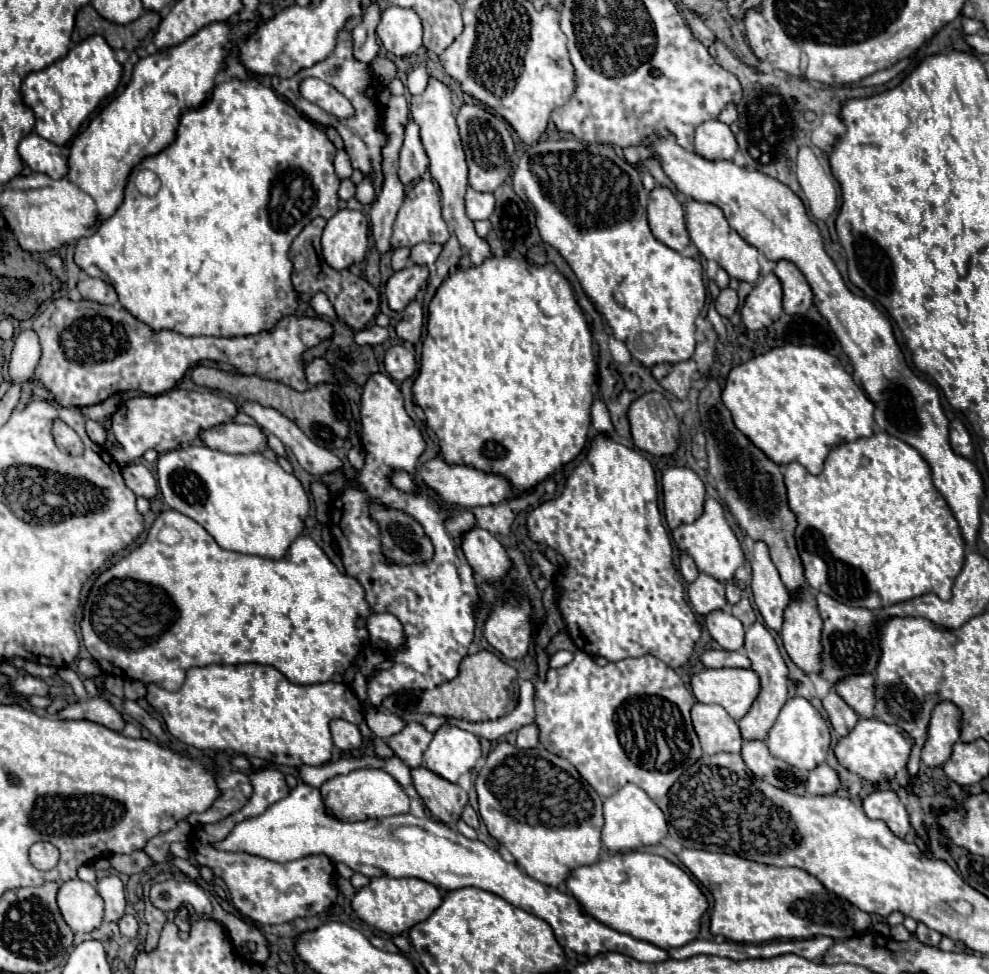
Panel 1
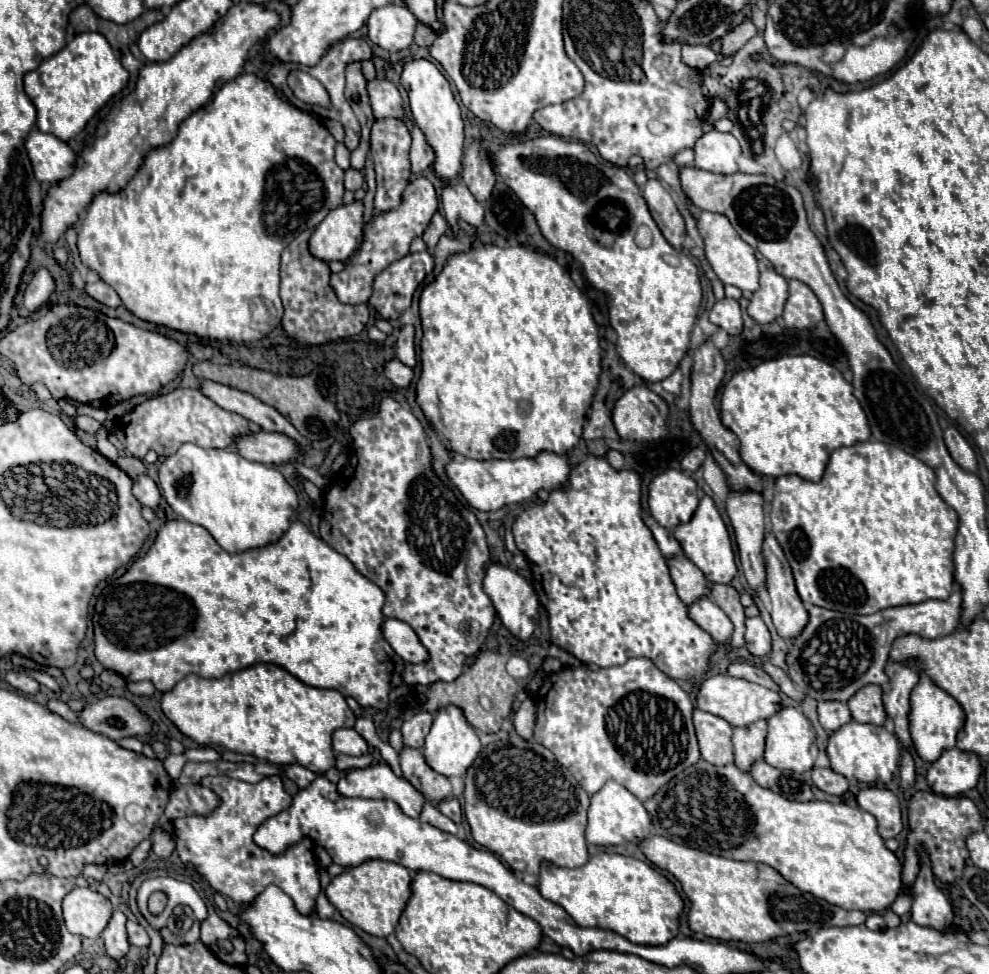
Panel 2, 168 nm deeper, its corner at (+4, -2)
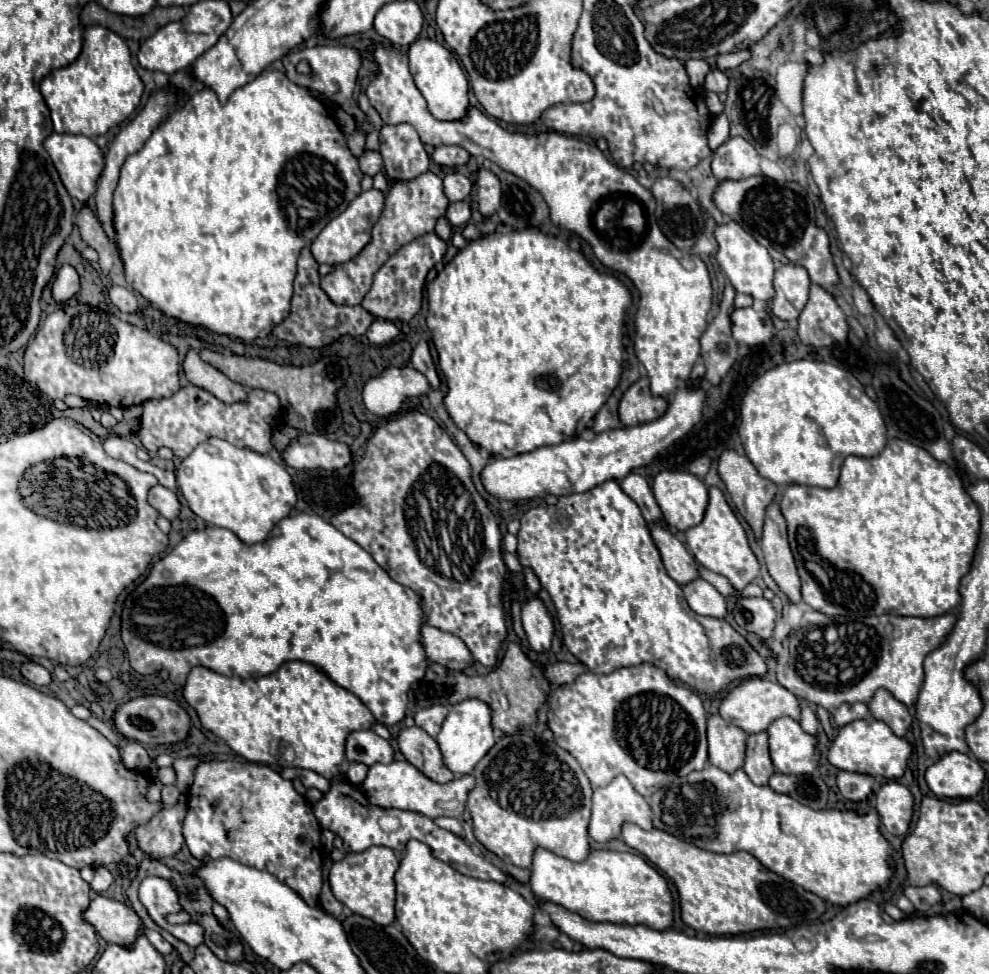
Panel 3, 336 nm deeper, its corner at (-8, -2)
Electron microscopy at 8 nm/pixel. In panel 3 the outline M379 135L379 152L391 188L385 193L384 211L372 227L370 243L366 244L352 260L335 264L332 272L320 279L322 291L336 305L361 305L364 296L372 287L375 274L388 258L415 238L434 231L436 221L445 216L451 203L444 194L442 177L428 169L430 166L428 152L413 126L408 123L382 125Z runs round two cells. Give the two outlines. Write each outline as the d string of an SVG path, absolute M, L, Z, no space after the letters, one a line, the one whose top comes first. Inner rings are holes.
M408 123L382 125L379 152L390 182L407 181L429 172L430 158L416 129Z
M424 172L412 180L391 182L385 193L385 207L380 219L372 227L371 240L361 252L346 263L335 264L332 272L321 277L320 287L333 304L343 306L361 305L372 287L375 274L395 254L415 238L435 229L436 221L445 216L450 200L443 190L443 179L436 173Z

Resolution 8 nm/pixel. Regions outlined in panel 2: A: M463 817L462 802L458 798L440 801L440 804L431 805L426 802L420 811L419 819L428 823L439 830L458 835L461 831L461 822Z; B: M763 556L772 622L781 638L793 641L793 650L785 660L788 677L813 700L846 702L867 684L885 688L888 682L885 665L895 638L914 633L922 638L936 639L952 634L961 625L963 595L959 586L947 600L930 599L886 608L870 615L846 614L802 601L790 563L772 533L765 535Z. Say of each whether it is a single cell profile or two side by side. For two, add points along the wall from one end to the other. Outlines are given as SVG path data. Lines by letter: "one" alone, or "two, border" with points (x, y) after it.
A: two, border (436, 807), (448, 816), (460, 826)
B: two, border (805, 603), (804, 605), (808, 612), (808, 622), (794, 642)

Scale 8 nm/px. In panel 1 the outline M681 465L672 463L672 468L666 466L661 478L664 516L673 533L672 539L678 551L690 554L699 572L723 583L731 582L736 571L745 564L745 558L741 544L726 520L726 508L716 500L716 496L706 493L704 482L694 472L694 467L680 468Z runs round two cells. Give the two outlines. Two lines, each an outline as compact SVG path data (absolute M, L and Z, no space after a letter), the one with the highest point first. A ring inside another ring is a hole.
M672 463L672 468L666 466L661 478L664 516L671 531L700 518L709 495L704 490L704 482L694 472L694 467L680 468L681 465Z
M708 495L700 518L692 524L682 524L672 531L672 539L678 546L678 551L690 554L699 572L723 583L733 581L736 571L745 564L741 544L726 520L725 511L725 506L716 500L716 496Z

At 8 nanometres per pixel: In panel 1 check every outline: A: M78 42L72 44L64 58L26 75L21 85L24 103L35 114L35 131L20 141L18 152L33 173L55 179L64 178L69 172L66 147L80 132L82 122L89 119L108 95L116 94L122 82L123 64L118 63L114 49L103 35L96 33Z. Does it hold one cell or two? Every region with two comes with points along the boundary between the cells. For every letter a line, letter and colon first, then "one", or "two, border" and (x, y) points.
A: two, border (35, 131), (50, 140), (65, 148)

